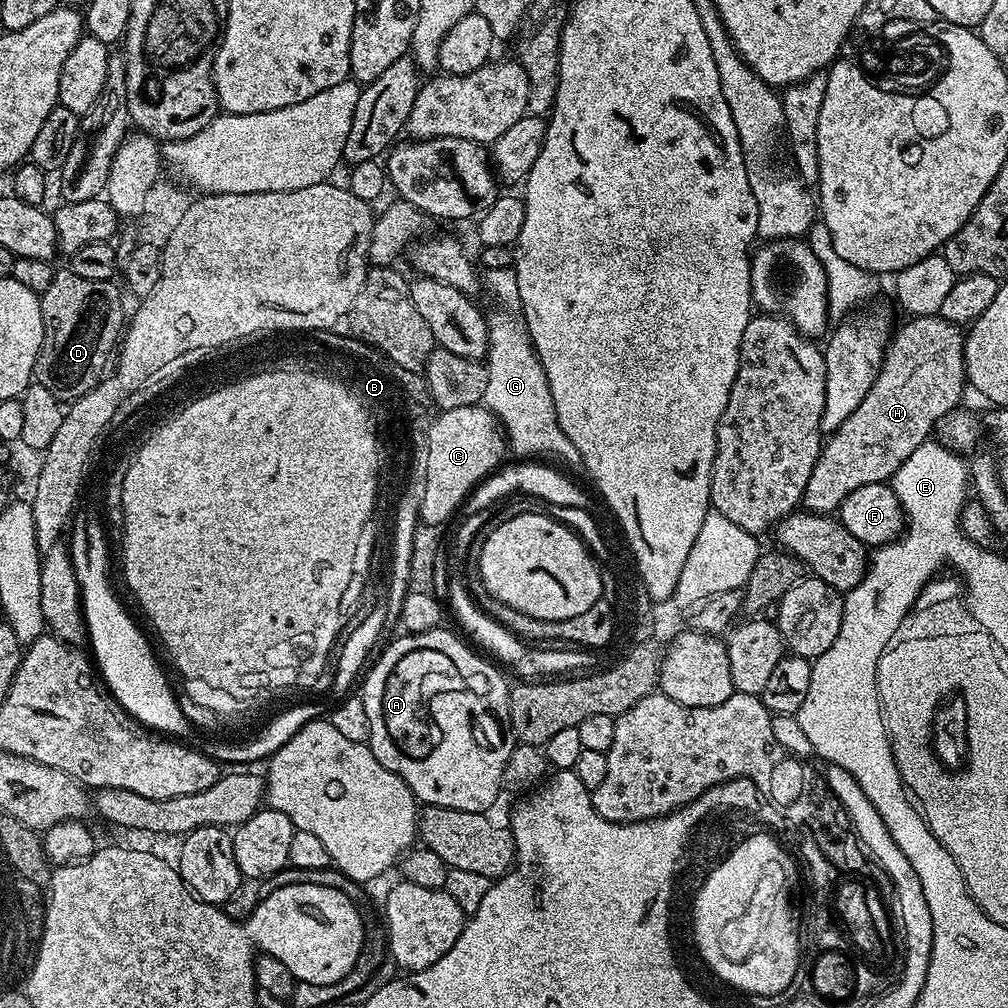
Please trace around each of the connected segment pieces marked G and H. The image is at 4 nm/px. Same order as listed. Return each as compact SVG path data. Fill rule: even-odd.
M489 268L483 273L482 284L492 295L496 303L496 309L492 316L487 317L488 323L488 355L486 363L488 366L488 381L486 382L486 394L482 404L493 416L496 417L505 437L507 447L511 455L516 458L546 458L542 456L557 456L568 464L576 464L580 459L574 442L558 426L558 418L554 410L554 398L550 398L550 382L546 378L546 370L542 370L542 362L532 345L532 339L528 333L528 327L524 321L524 313L520 310L520 299L518 298L518 278L515 271L509 268Z
M938 314L913 316L905 321L897 332L895 329L891 333L878 378L871 384L866 398L823 443L802 498L803 507L809 513L835 513L841 502L859 487L889 481L901 468L902 462L908 460L918 446L927 443L939 420L959 407L967 381L964 358L965 333L961 325L946 322Z

